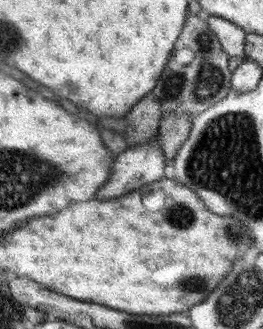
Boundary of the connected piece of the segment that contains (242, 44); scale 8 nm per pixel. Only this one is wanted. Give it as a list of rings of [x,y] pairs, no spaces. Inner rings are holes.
[[[206,16],[209,29],[215,33],[223,51],[229,56],[239,56],[245,58],[245,48],[247,47],[247,33],[240,25],[233,24],[230,20],[225,20],[219,16]]]

